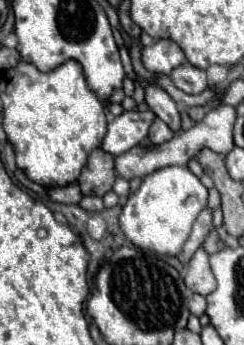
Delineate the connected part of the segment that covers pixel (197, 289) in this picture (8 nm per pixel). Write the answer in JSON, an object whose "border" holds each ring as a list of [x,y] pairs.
{"border":[[[199,249],[193,259],[187,263],[187,275],[185,275],[185,285],[199,295],[209,295],[215,291],[217,283],[213,277],[213,271],[209,267],[209,255]]]}

